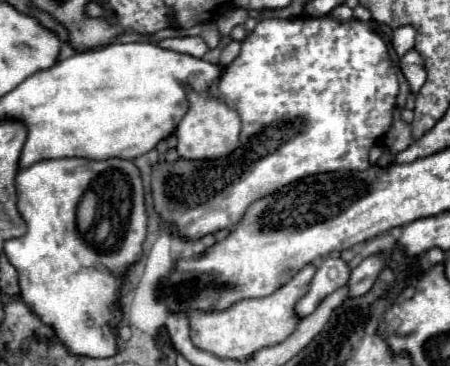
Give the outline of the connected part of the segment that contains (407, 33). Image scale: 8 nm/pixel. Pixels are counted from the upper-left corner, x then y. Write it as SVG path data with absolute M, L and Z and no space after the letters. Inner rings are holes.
M401 25L393 31L393 49L399 57L403 57L413 45L415 45L415 27L413 25Z

